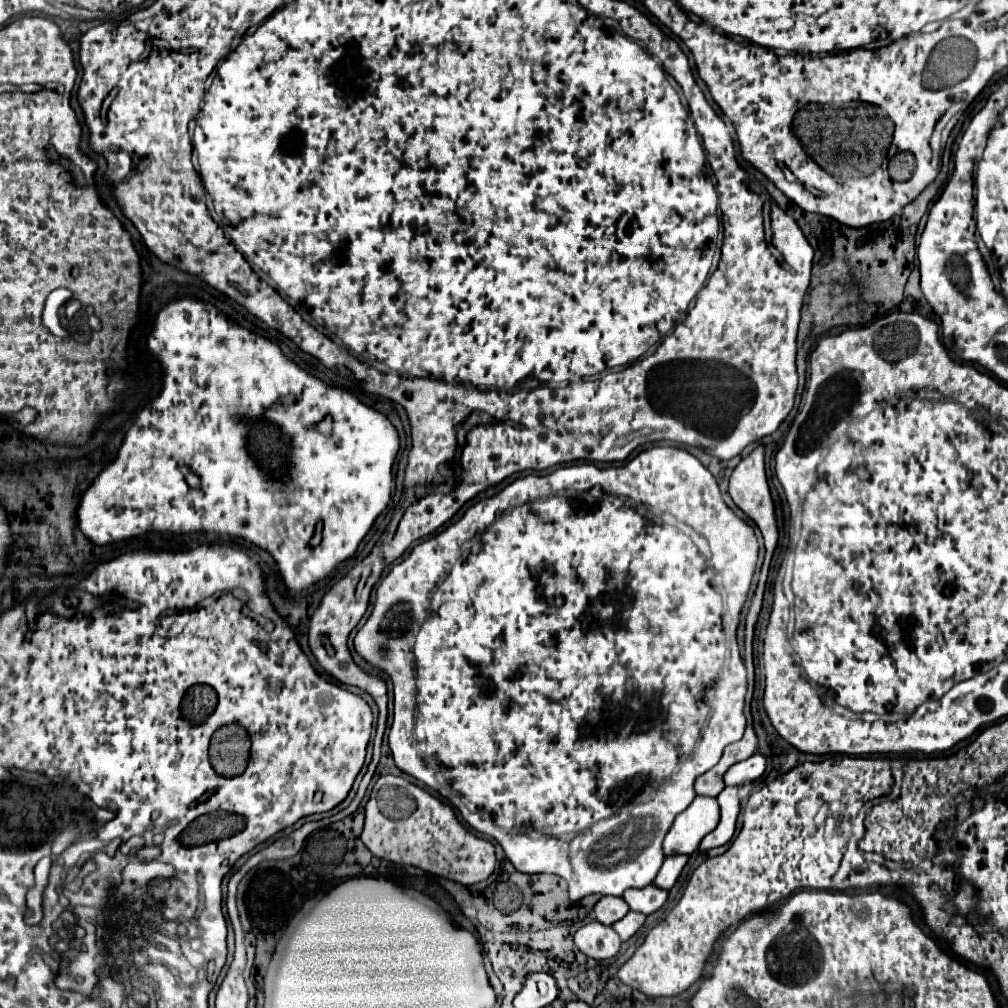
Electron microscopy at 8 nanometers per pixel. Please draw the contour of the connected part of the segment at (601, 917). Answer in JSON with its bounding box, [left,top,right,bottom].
[593,896,629,926]

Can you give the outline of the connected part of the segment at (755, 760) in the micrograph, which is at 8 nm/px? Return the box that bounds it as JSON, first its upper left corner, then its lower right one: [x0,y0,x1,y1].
[725,754,765,786]

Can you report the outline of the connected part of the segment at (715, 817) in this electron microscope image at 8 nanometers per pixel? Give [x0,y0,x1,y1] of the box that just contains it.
[663,796,719,854]

